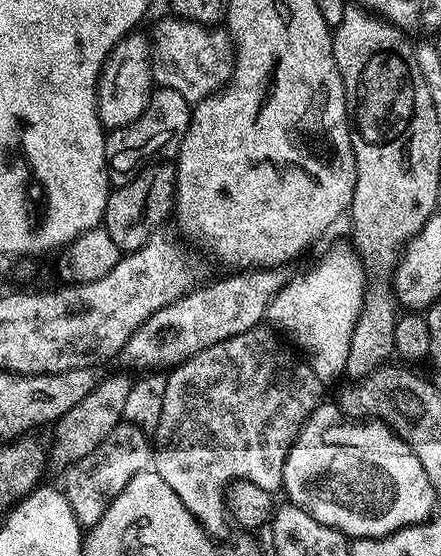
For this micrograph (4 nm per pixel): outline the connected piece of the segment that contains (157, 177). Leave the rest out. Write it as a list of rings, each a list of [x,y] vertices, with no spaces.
[[[157,159],[152,163],[142,164],[126,180],[130,181],[126,185],[119,186],[118,189],[116,186],[107,199],[103,227],[123,251],[142,249],[149,238],[160,230],[157,228],[160,227],[161,220],[168,213],[170,216],[171,210],[174,208],[177,191],[177,166],[172,160],[161,160],[165,159]]]

